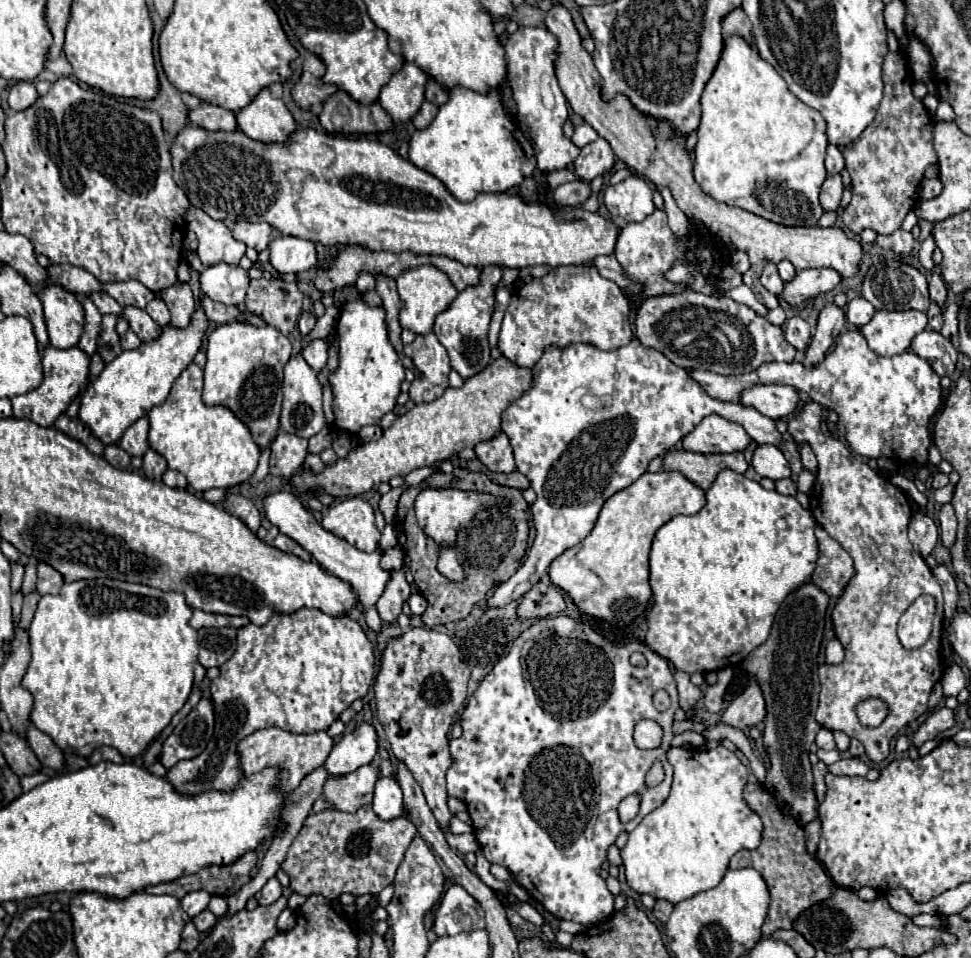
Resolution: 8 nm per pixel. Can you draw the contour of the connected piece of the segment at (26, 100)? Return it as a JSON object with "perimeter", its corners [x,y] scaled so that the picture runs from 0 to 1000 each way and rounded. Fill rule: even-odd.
{"perimeter":[[[18,86],[9,94],[9,111],[13,115],[26,115],[40,102],[34,86]]]}

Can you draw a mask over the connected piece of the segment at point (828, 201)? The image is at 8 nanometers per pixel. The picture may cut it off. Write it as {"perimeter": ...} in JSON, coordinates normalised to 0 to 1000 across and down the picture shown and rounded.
{"perimeter":[[[856,182],[852,184],[848,196],[846,196],[846,215],[850,219],[862,219],[864,211],[866,211],[866,203],[868,203],[868,188],[866,182]]]}

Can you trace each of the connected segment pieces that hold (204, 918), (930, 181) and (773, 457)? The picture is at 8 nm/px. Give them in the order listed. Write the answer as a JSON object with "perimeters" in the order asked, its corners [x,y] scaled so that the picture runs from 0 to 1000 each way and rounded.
{"perimeters":[[[[211,950],[211,952],[203,954],[197,962],[201,965],[201,969],[203,969],[205,973],[209,973],[209,975],[211,975],[215,969],[219,969],[219,965],[223,962],[223,956],[221,956],[217,950]]],[[[953,186],[946,194],[946,207],[949,209],[959,209],[969,203],[969,188],[967,186]]],[[[782,463],[775,470],[775,478],[773,478],[773,486],[778,489],[778,493],[782,497],[794,499],[794,501],[804,501],[804,499],[813,499],[815,491],[813,491],[813,482],[806,476],[806,472],[796,466],[796,463]]]]}

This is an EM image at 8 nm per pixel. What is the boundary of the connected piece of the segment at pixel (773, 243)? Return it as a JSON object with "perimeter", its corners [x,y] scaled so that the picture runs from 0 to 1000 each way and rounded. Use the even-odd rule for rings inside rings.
{"perimeter":[[[572,4],[561,21],[563,29],[576,40],[576,61],[574,61],[574,81],[578,94],[596,121],[611,132],[611,136],[627,146],[631,159],[654,177],[658,184],[670,188],[677,196],[691,196],[697,215],[705,221],[710,230],[720,230],[734,244],[738,253],[753,255],[761,261],[767,261],[773,269],[773,280],[765,286],[765,296],[769,296],[778,305],[778,296],[782,294],[784,282],[790,273],[813,271],[821,282],[827,280],[856,280],[864,284],[866,290],[878,290],[885,284],[885,276],[889,271],[889,259],[883,251],[874,248],[866,238],[811,238],[804,234],[796,234],[784,225],[778,225],[769,219],[749,215],[745,211],[728,205],[722,194],[714,188],[714,167],[705,157],[705,142],[701,142],[687,125],[677,125],[658,117],[644,98],[635,98],[631,104],[619,102],[619,79],[609,63],[609,56],[598,48],[598,38],[588,21],[588,15]]]}

